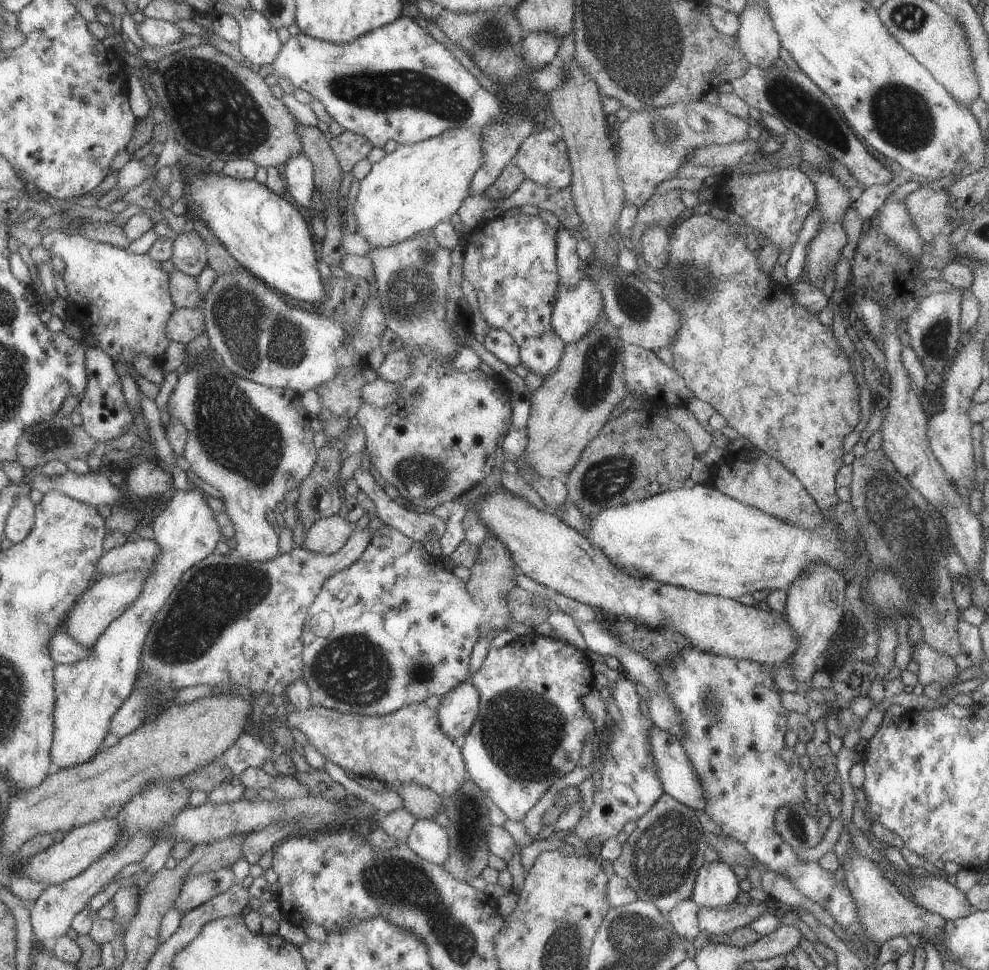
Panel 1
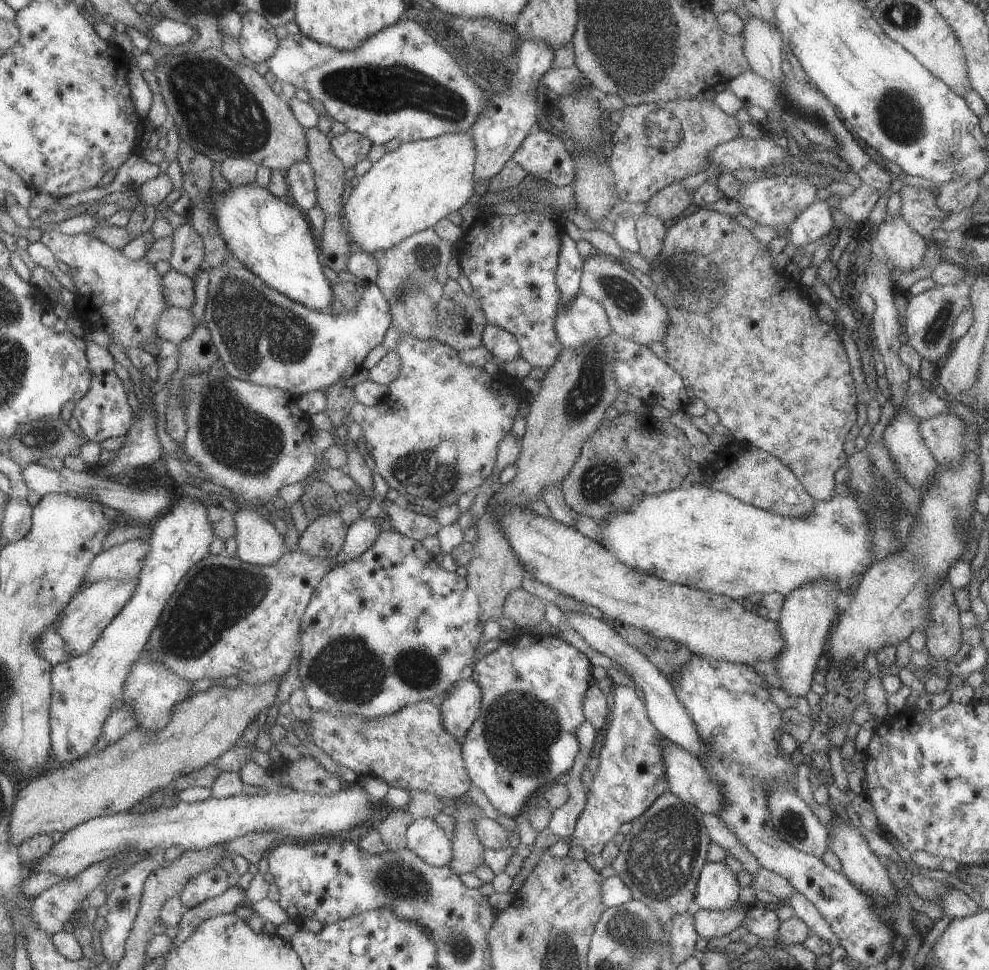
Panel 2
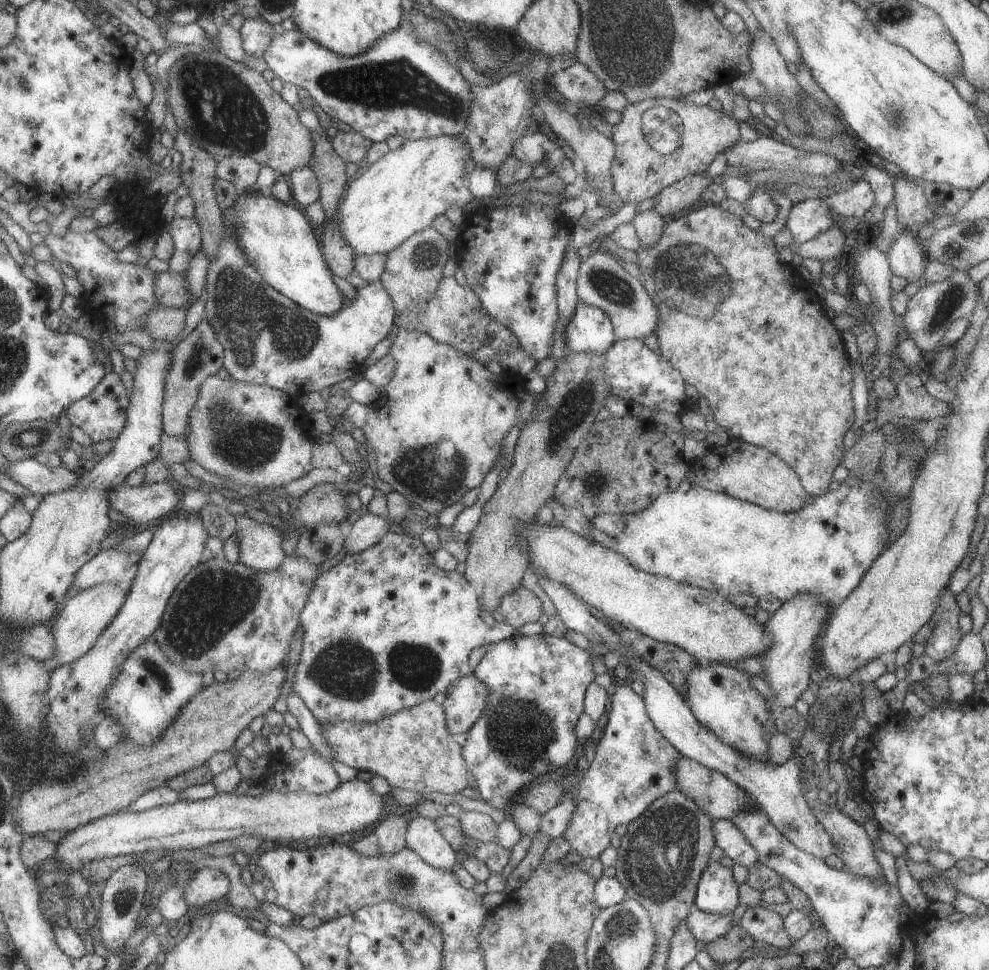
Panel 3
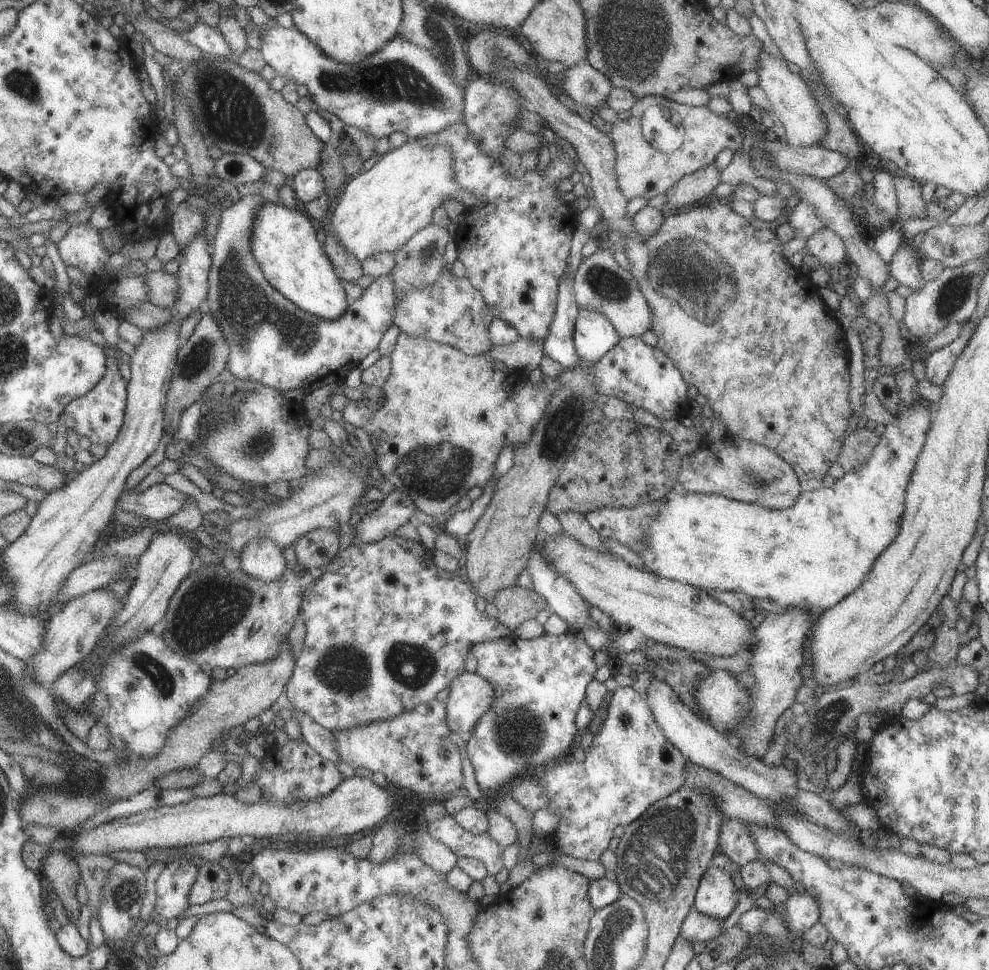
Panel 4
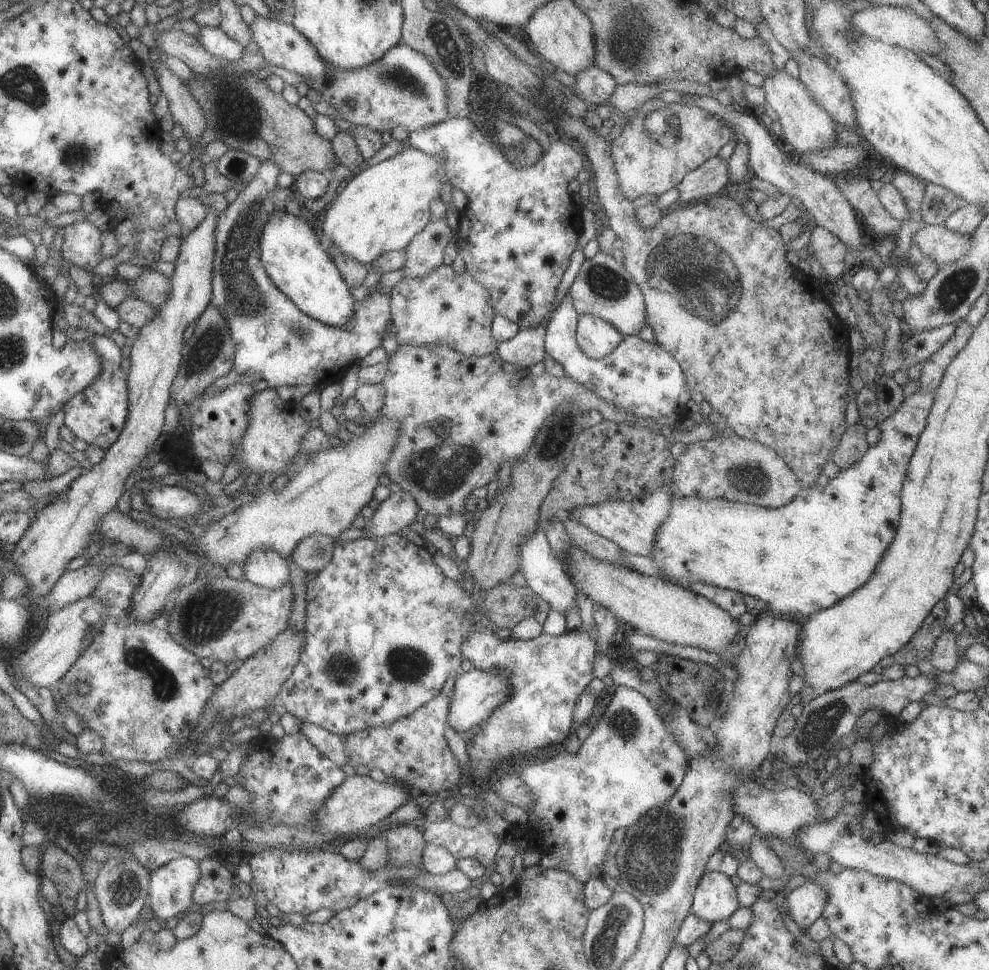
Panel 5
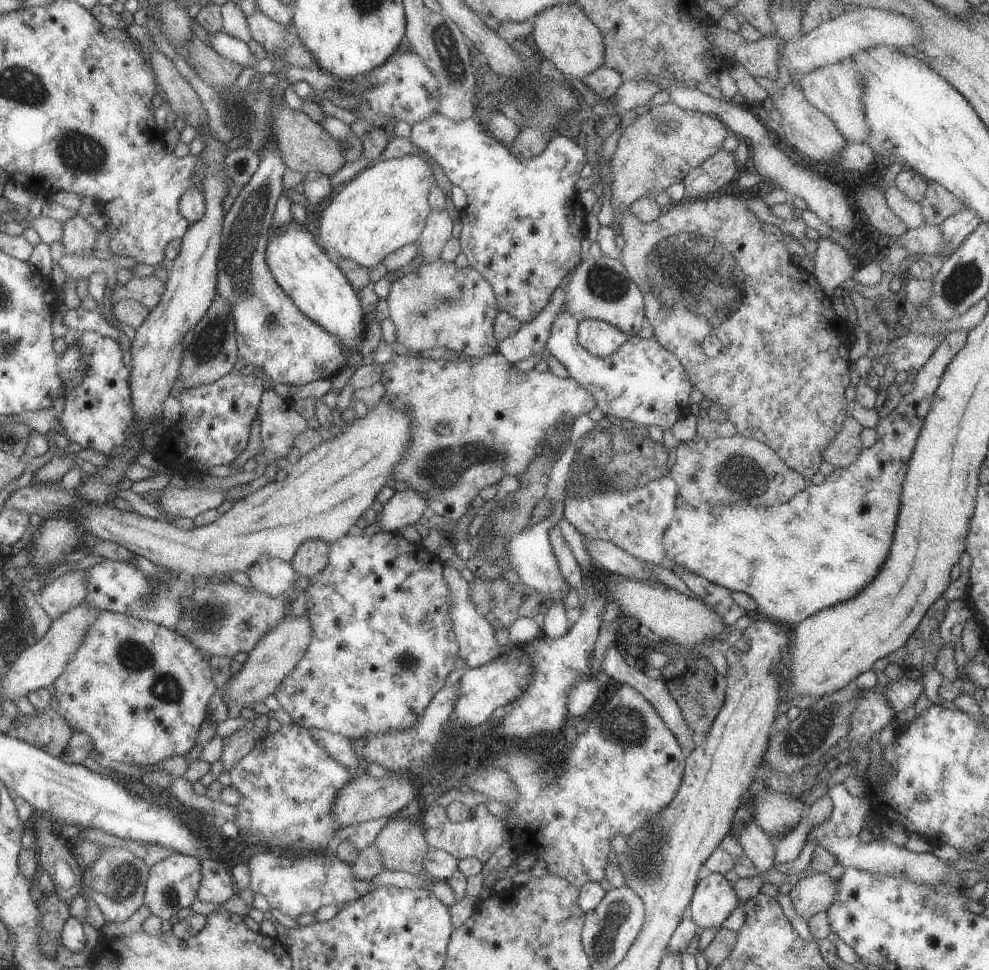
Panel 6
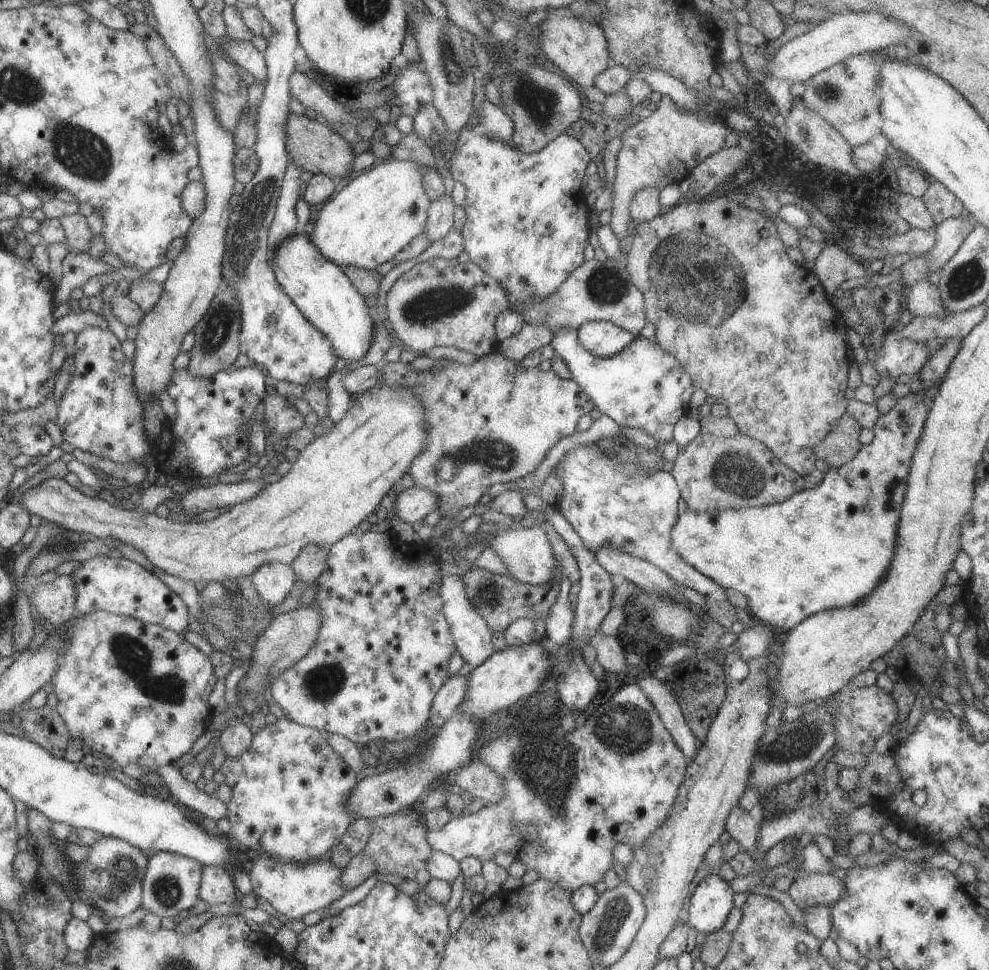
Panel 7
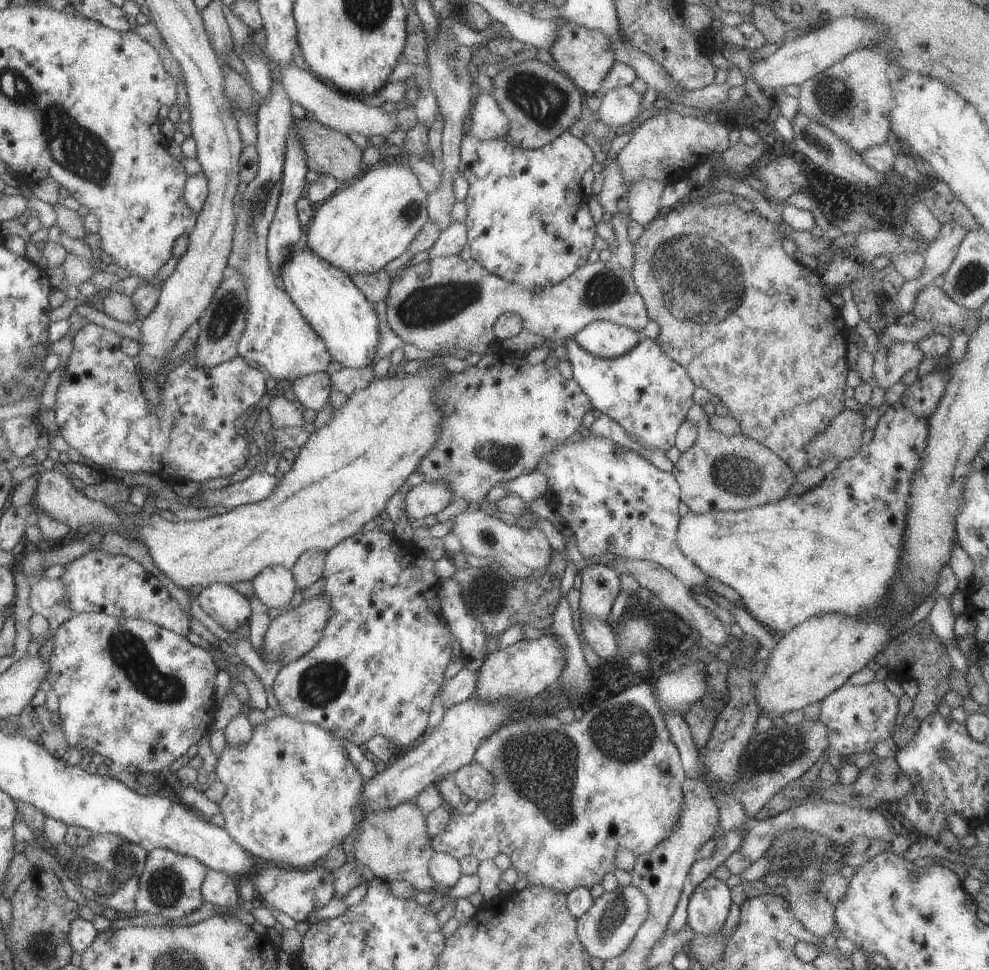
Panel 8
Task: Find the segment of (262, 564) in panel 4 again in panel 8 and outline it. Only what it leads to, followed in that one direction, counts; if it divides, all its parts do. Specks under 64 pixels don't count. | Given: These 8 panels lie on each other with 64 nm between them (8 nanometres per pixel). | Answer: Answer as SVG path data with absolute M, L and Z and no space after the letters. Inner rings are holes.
M277 565L263 568L250 582L254 596L272 610L287 606L296 589L290 570Z

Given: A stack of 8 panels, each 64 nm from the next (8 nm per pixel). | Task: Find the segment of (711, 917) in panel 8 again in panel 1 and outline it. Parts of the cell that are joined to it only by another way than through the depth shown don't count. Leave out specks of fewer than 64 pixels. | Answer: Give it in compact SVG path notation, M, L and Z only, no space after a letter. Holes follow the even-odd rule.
M719 860L703 863L696 872L690 897L699 907L727 908L737 896L734 870Z

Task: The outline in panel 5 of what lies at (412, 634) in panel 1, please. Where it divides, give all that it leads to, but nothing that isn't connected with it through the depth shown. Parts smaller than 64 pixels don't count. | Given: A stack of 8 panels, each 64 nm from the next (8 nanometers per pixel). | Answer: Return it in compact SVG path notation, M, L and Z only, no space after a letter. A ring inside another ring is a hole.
M395 533L385 535L384 537L379 536L379 538L357 538L356 540L347 539L345 542L336 539L333 542L333 549L329 563L317 574L317 576L315 576L315 578L310 579L305 583L305 601L306 618L304 630L305 642L303 642L303 650L301 650L299 659L297 660L291 675L287 678L287 680L285 680L285 682L283 682L283 684L281 684L281 688L279 688L279 692L277 692L277 698L281 700L285 711L294 716L295 719L299 721L299 724L303 724L303 722L309 722L309 724L315 724L315 726L319 726L320 728L327 730L329 733L339 737L349 736L349 734L353 734L353 732L361 732L361 730L367 730L367 728L377 728L377 726L391 726L393 722L397 722L401 720L401 718L409 716L413 710L417 710L417 708L420 708L423 706L423 704L430 702L440 692L447 678L457 677L463 673L463 670L461 670L461 661L463 658L459 648L459 646L462 644L462 640L467 637L474 629L487 629L493 633L499 630L499 628L497 628L497 626L495 626L493 622L491 622L485 615L481 615L478 612L477 607L474 605L474 600L471 598L469 586L460 584L459 581L454 581L450 578L447 578L441 572L441 570L439 570L439 567L435 564L435 562L432 561L432 554L429 553L427 549L422 546L417 546L409 542L409 540L405 540L405 538L401 535L398 536Z

